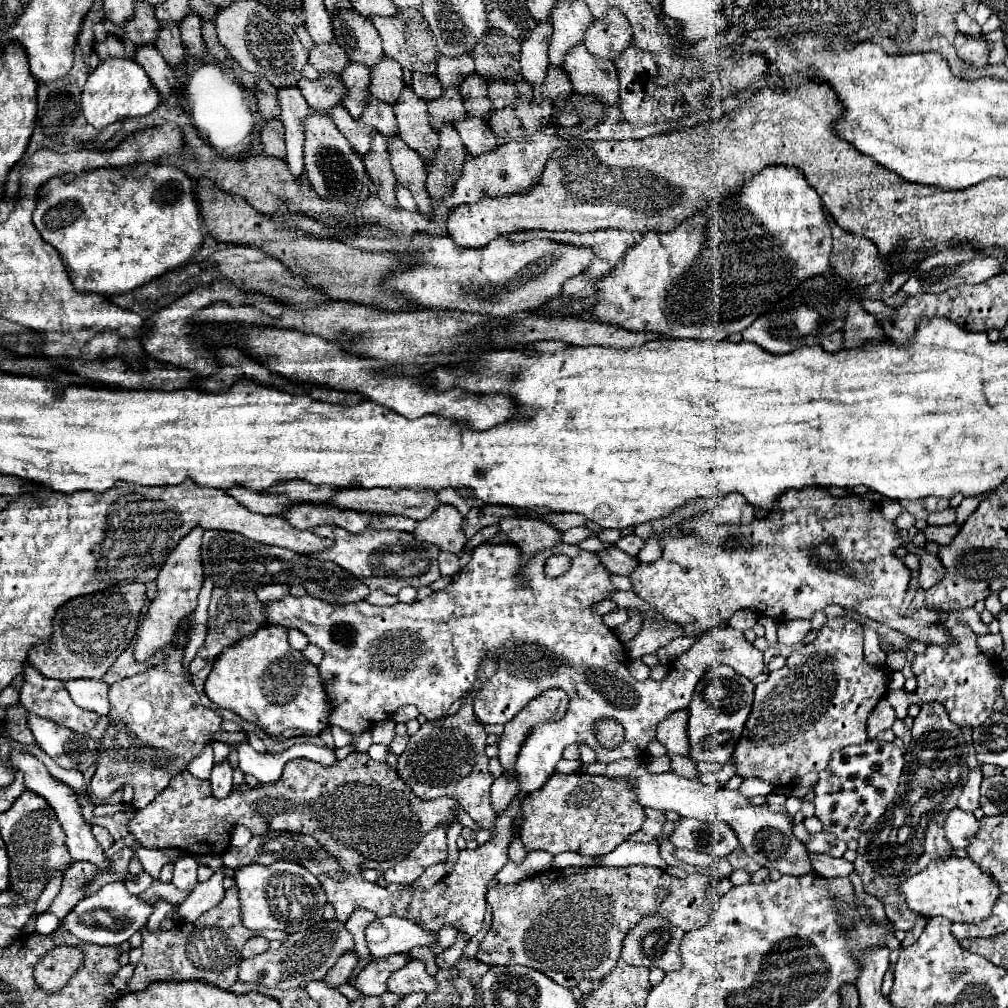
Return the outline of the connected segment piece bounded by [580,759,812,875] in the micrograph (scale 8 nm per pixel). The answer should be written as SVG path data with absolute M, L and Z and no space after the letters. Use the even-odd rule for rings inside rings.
M620 759L614 763L582 763L580 773L602 775L610 779L628 779L636 793L636 801L642 807L652 807L658 811L674 811L680 817L694 817L702 821L724 821L732 827L742 843L744 851L760 865L776 869L786 875L806 875L812 873L810 859L802 841L792 833L792 821L784 813L772 813L766 805L752 805L740 791L730 791L726 787L704 785L686 777L680 777L672 771L668 773L650 773L644 759Z

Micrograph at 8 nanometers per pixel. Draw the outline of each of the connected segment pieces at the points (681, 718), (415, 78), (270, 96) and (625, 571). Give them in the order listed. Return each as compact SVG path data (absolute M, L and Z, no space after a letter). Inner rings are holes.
M688 709L676 711L658 723L656 739L668 749L668 755L686 755L688 753L688 739L686 739L686 723L688 723Z
M420 73L412 75L412 89L424 101L438 99L438 95L442 93L442 85L434 75L420 75Z
M258 79L258 109L264 115L264 119L278 119L278 95L276 87L270 85L266 79Z
M614 547L600 551L598 557L600 557L600 561L604 563L604 567L608 567L610 573L614 573L614 575L626 575L626 577L628 577L628 575L634 571L634 567L640 563L636 557L630 557L630 555L626 555L624 551L614 549Z

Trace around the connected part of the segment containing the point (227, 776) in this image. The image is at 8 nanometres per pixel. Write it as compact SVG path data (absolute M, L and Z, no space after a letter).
M228 761L212 769L210 783L212 783L212 795L216 799L224 799L232 791L232 767L228 765Z

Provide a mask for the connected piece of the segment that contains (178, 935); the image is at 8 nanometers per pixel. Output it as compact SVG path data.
M236 885L226 891L224 899L200 915L194 923L178 923L170 931L154 931L150 933L146 927L142 929L142 959L136 965L134 977L130 979L128 987L132 991L144 991L150 983L156 981L202 981L216 985L220 989L230 989L238 980L240 957L244 943L250 937L262 935L266 939L280 939L286 941L288 935L284 931L250 931L242 925L240 905L238 905L238 889Z

